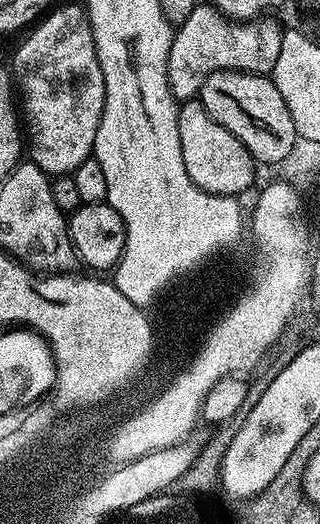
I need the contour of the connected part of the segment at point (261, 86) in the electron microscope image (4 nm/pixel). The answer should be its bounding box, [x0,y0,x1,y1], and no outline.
[197,68,297,167]

